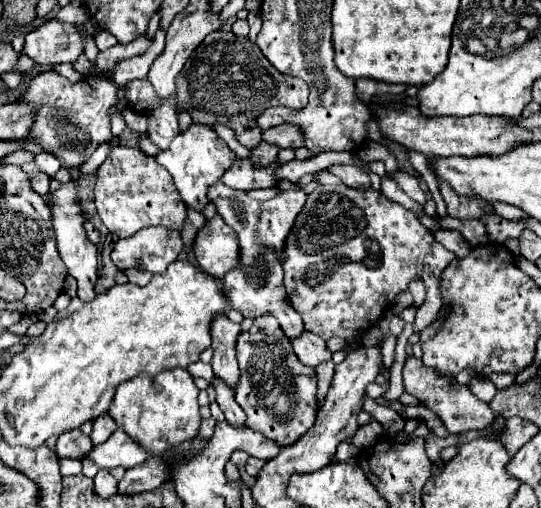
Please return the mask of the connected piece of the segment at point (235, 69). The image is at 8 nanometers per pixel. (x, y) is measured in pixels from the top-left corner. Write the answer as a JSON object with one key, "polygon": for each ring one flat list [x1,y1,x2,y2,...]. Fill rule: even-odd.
{"polygon":[[212,31,192,53,186,67,176,77,176,101,178,111,188,111,194,123,224,123,234,129,236,139,252,149,262,139,260,127,256,127,258,115,272,105,286,105,290,109,300,109,308,103,308,85,290,75,282,75,272,63,262,55,260,47,248,37,238,37,234,33]]}

